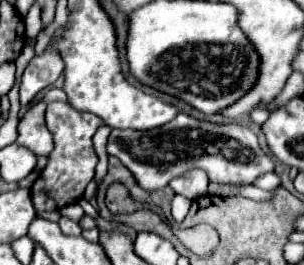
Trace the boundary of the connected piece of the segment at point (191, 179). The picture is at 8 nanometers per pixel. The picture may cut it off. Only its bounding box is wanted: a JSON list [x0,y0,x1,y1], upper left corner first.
[169,169,207,199]

